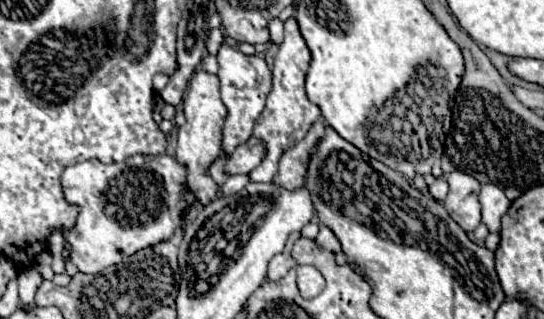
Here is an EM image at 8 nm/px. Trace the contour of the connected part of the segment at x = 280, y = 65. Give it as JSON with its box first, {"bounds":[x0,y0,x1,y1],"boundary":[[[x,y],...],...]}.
{"bounds":[249,17,321,183],"boundary":[[[289,17],[285,21],[285,39],[279,45],[275,65],[273,65],[273,89],[267,97],[267,105],[265,105],[263,113],[259,115],[259,119],[253,127],[253,135],[265,143],[265,157],[259,163],[259,167],[255,167],[249,173],[251,181],[269,183],[273,179],[273,175],[277,173],[279,157],[289,147],[297,145],[321,115],[319,107],[311,105],[311,101],[307,99],[307,93],[305,93],[305,75],[309,69],[309,61],[311,61],[311,51],[297,27],[297,19]]]}

